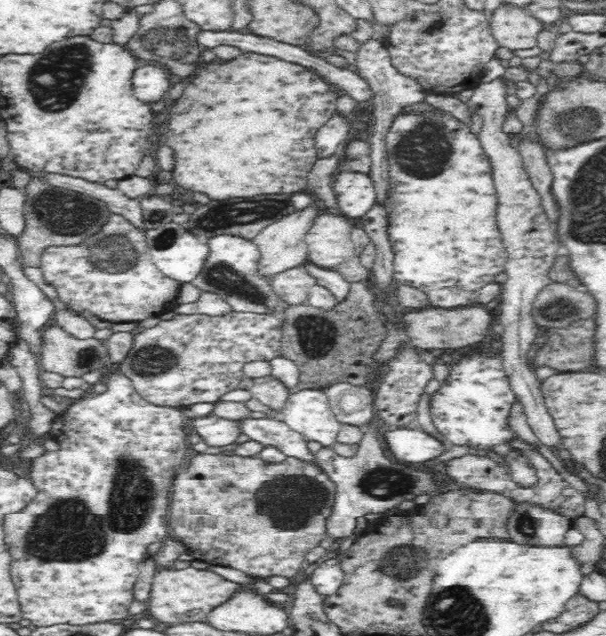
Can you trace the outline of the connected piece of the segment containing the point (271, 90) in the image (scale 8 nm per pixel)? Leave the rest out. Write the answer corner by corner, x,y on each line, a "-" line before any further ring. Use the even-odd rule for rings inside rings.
244,52
243,56
231,62
211,62
209,66
195,71
195,76
186,81
181,96
171,106
167,106
169,110
165,110
169,114
169,122
160,138
165,140
169,148
173,148
175,154
171,183
191,192
205,194
211,200
294,194
307,190
307,174
311,172
315,160
318,160
316,134
336,111
337,97
329,90
328,83
321,79
321,75
315,78
303,68
281,62
273,56
-
275,80
291,80
291,86
279,86
285,82

